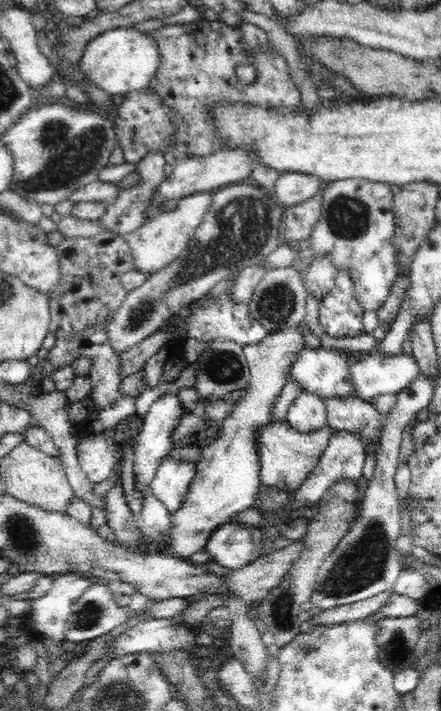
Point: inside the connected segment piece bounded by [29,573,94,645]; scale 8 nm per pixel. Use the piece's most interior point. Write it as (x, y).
(52, 611)

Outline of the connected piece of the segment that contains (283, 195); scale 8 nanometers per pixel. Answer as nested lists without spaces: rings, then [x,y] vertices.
[[[284,172],[279,174],[274,187],[274,196],[284,208],[302,204],[316,196],[320,181],[316,176],[301,174],[300,172]]]

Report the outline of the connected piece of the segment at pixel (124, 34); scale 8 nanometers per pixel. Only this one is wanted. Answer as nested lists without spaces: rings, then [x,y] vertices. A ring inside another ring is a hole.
[[[133,27],[113,28],[93,38],[84,49],[78,66],[86,78],[110,96],[125,96],[127,92],[144,90],[160,64],[160,51],[152,35]]]

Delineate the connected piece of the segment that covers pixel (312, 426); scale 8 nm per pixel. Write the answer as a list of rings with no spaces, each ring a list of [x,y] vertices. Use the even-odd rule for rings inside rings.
[[[300,391],[285,418],[294,431],[307,433],[314,432],[328,425],[326,417],[325,399],[308,391]]]

